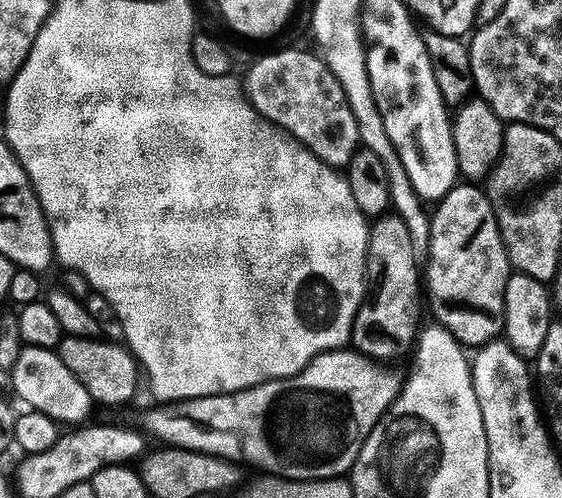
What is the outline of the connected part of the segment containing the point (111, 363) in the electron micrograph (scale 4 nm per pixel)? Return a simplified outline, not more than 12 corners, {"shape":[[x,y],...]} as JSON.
{"shape":[[101,336],[56,347],[91,403],[118,406],[138,390],[140,363]]}

